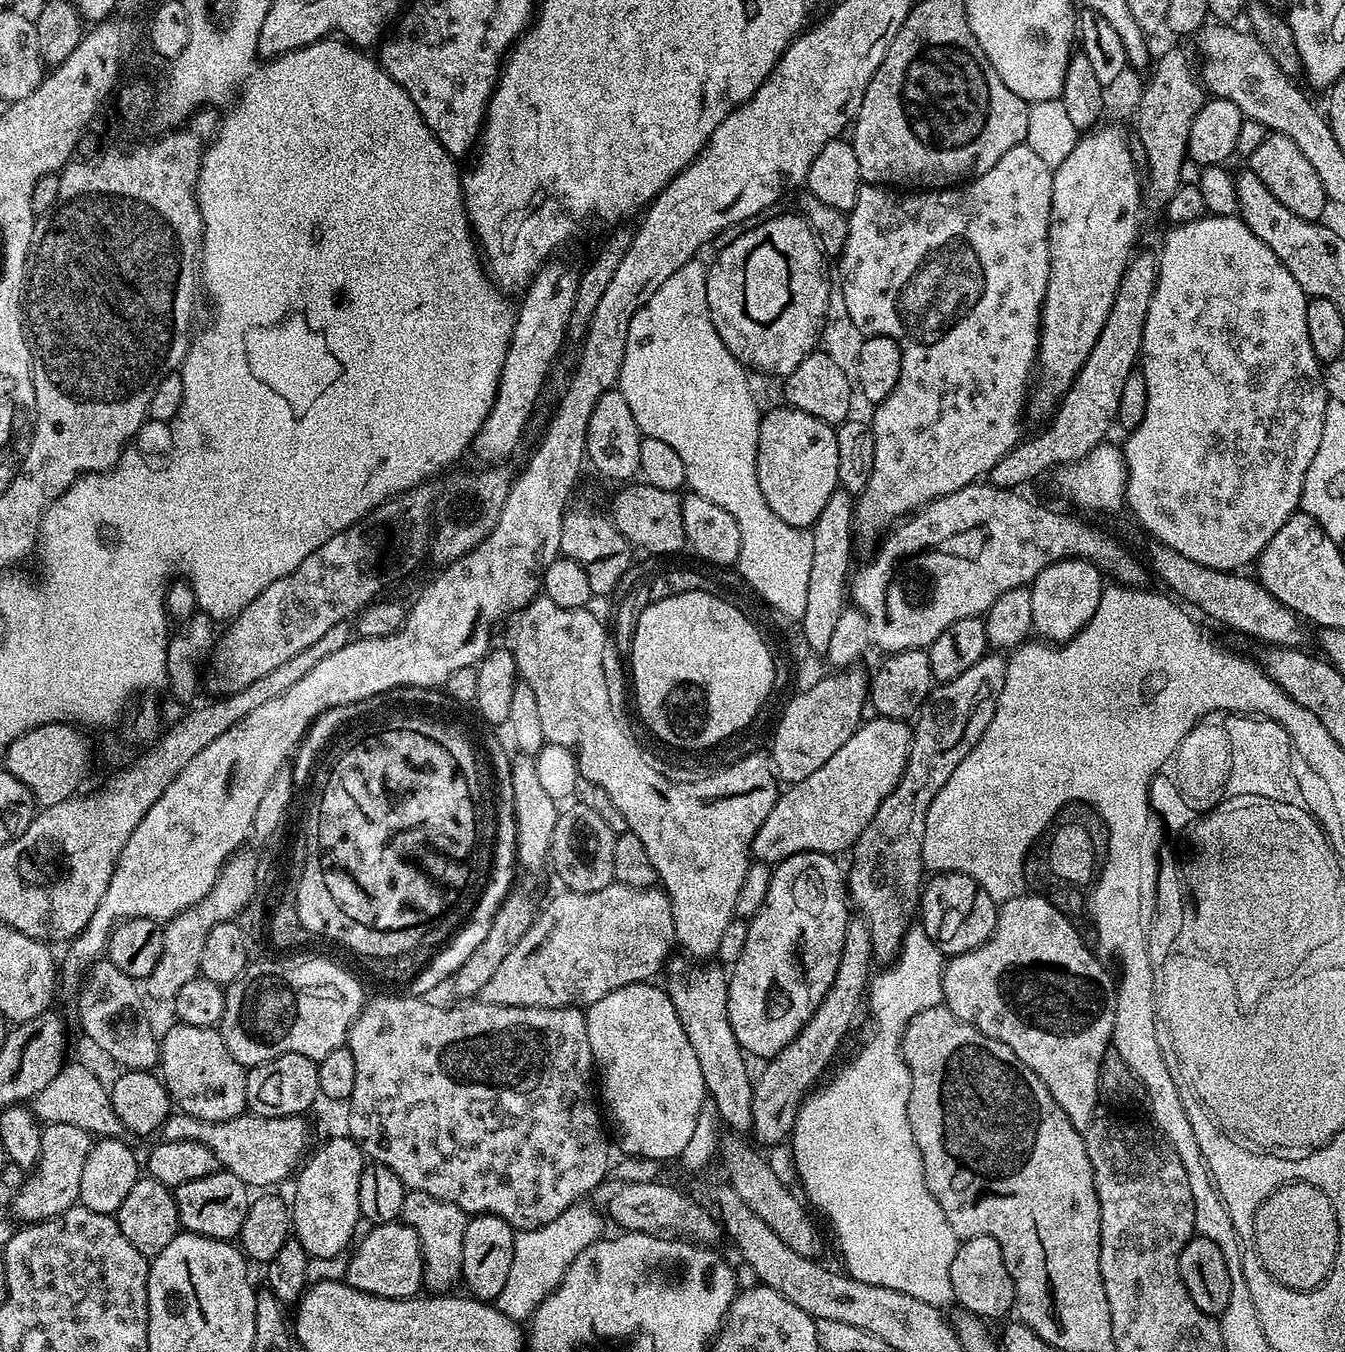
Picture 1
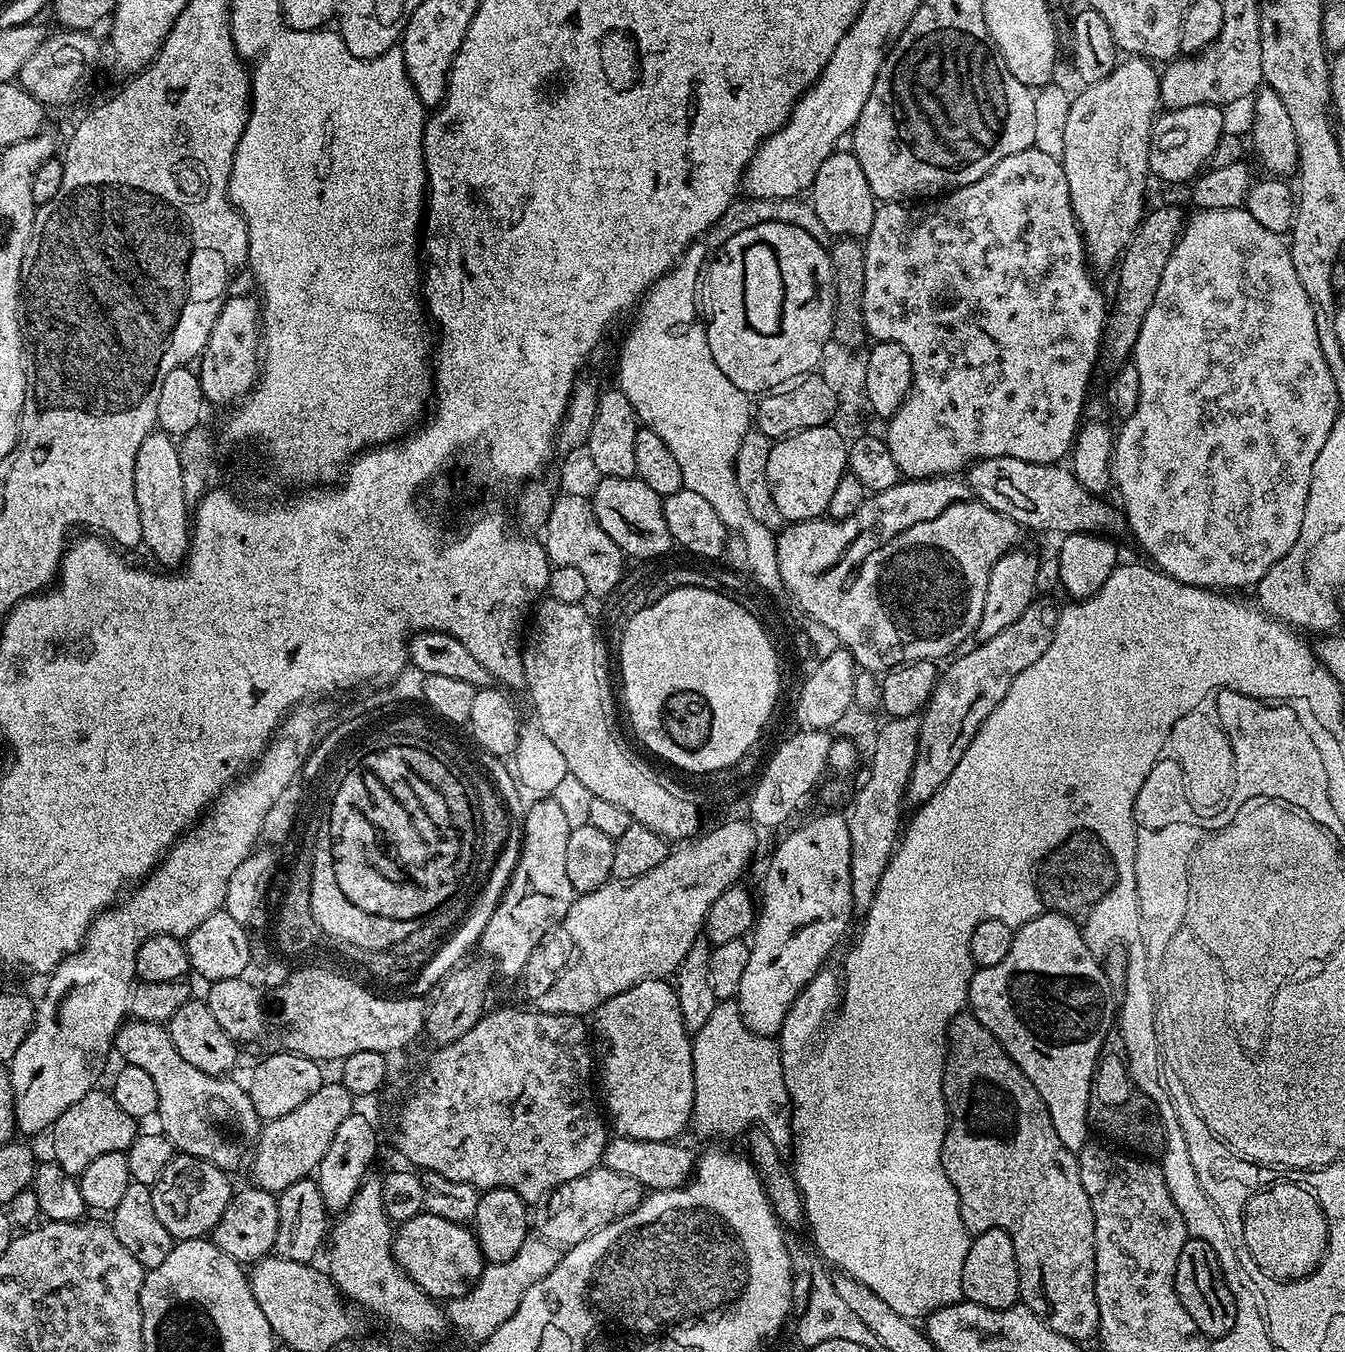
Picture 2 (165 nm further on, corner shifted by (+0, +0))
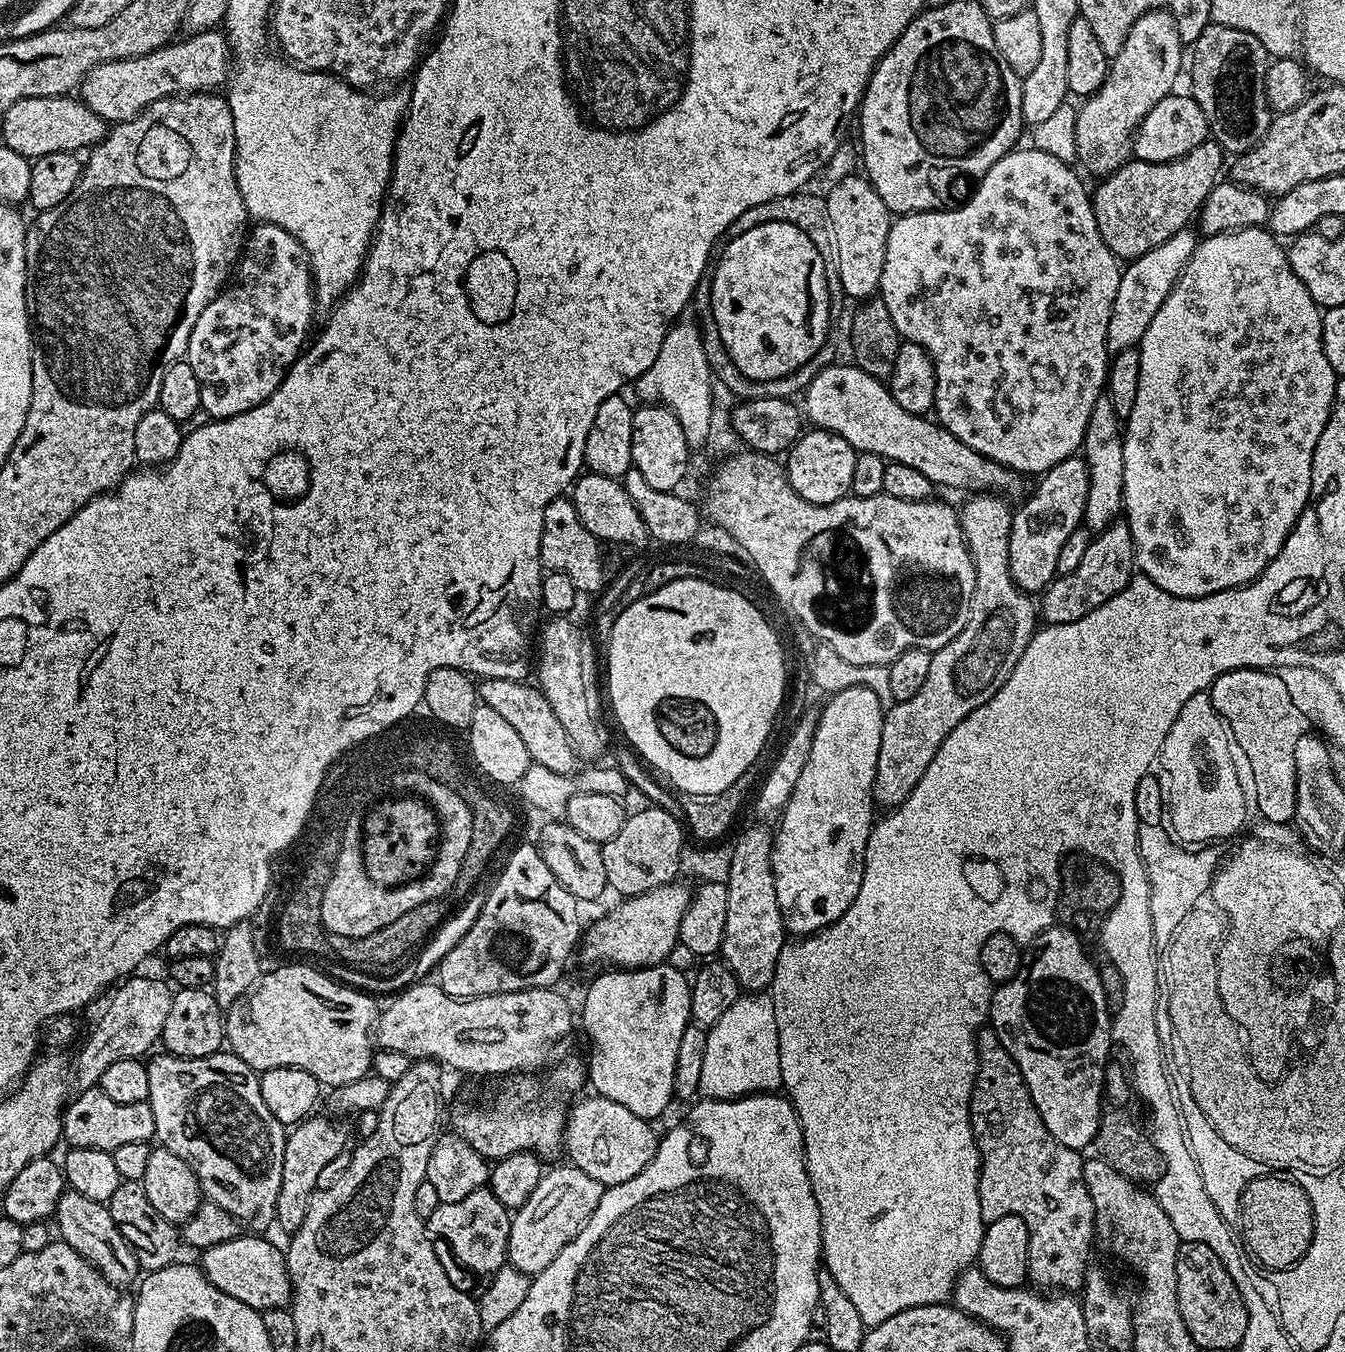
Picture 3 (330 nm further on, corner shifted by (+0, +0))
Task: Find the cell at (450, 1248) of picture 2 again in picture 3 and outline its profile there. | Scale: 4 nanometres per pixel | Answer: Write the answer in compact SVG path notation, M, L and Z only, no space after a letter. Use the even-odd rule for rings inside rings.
M487 1186L474 1190L474 1194L462 1198L462 1202L440 1203L438 1210L426 1218L429 1233L436 1238L441 1236L470 1271L485 1278L493 1277L506 1264L511 1225L510 1209L494 1198Z

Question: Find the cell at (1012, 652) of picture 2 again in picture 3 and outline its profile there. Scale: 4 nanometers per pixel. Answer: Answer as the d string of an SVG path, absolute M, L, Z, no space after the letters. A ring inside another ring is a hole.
M1113 522L1101 532L1095 533L1086 546L1086 555L1081 564L1065 576L1057 576L1042 593L1038 612L1045 625L1078 622L1090 610L1098 610L1102 602L1110 602L1114 594L1121 592L1134 575L1132 535L1127 523Z

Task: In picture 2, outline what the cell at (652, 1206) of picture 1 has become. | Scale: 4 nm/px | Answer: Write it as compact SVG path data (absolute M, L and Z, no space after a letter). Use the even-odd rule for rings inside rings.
M603 1166L594 1167L578 1178L570 1178L570 1182L558 1186L552 1193L544 1212L542 1236L555 1246L577 1244L610 1226L610 1222L633 1212L645 1195L645 1188L634 1178L626 1178L626 1174L618 1174Z

